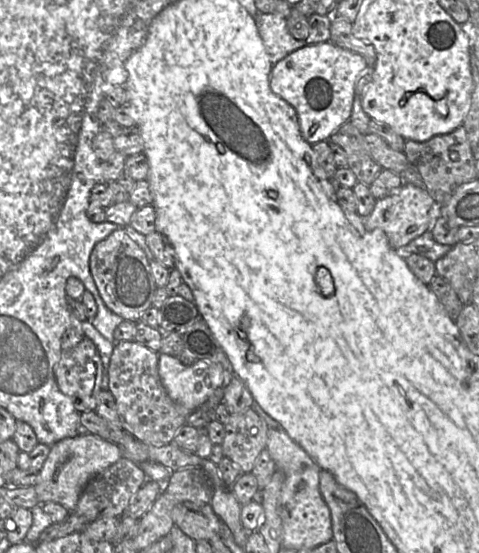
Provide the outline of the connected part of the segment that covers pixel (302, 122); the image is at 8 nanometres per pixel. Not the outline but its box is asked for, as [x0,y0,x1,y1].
[270,41,366,144]

